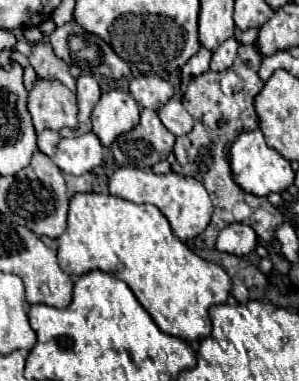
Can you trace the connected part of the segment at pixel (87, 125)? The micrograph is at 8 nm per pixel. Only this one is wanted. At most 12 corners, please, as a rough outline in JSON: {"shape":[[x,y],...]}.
{"shape":[[93,76],[77,78],[79,128],[61,130],[61,138],[91,130],[91,112],[101,90]]}

